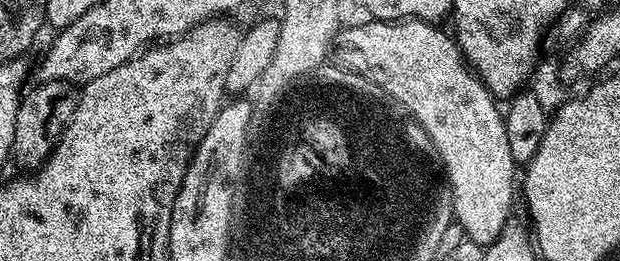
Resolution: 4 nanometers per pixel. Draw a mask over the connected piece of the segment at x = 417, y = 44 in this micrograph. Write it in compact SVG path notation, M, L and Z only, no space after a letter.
M406 19L404 21L374 21L367 25L360 25L354 28L341 29L336 35L335 55L337 53L336 62L340 66L345 67L348 71L371 80L375 85L379 85L391 97L400 99L403 106L410 111L415 121L423 127L430 135L434 147L438 151L438 157L445 169L445 175L449 179L449 184L453 189L454 195L454 220L465 230L466 239L475 241L482 245L488 245L496 241L501 235L501 231L505 228L505 224L510 222L511 215L509 210L513 207L513 170L515 164L511 157L511 149L507 145L507 129L505 128L505 116L502 108L499 106L498 100L485 87L485 82L473 72L472 67L465 62L465 56L461 54L461 49L457 45L457 40L452 34L449 35L445 31L440 31L440 26L432 23L424 23L422 19Z

